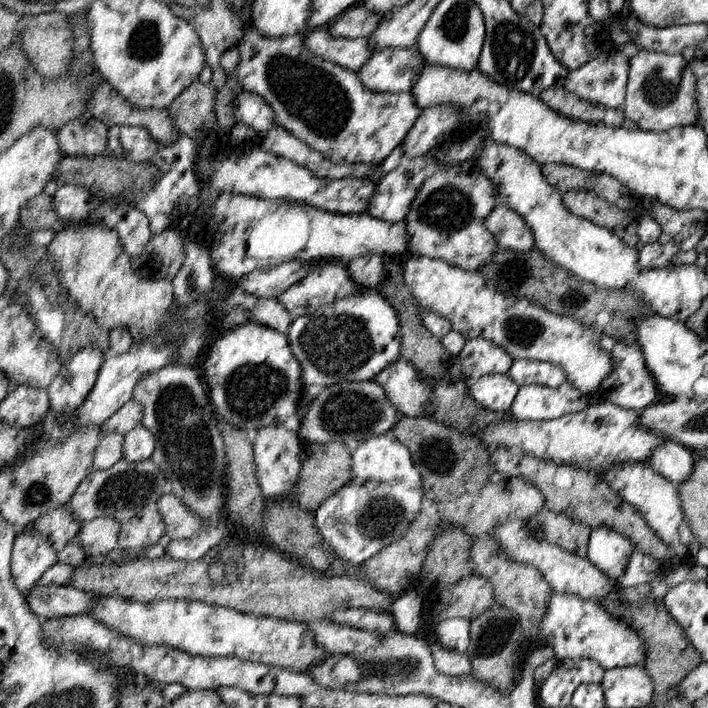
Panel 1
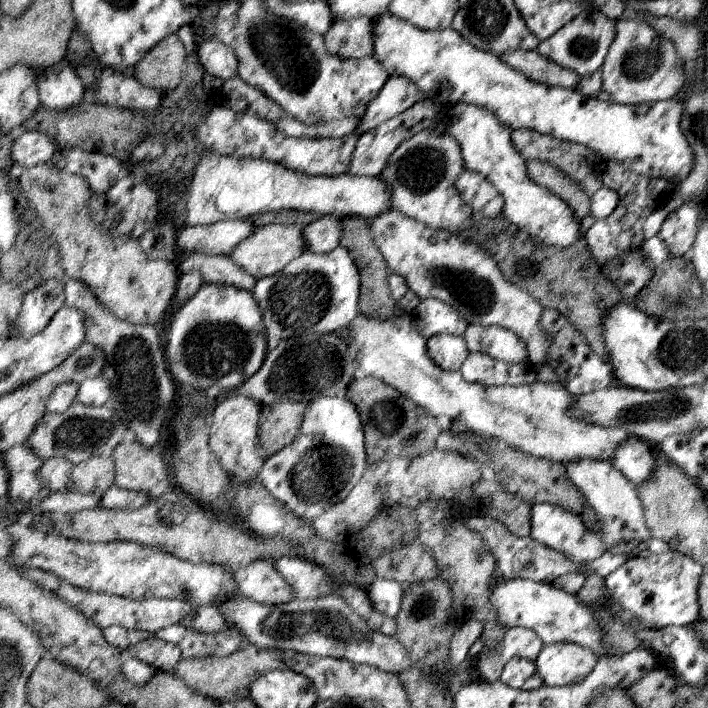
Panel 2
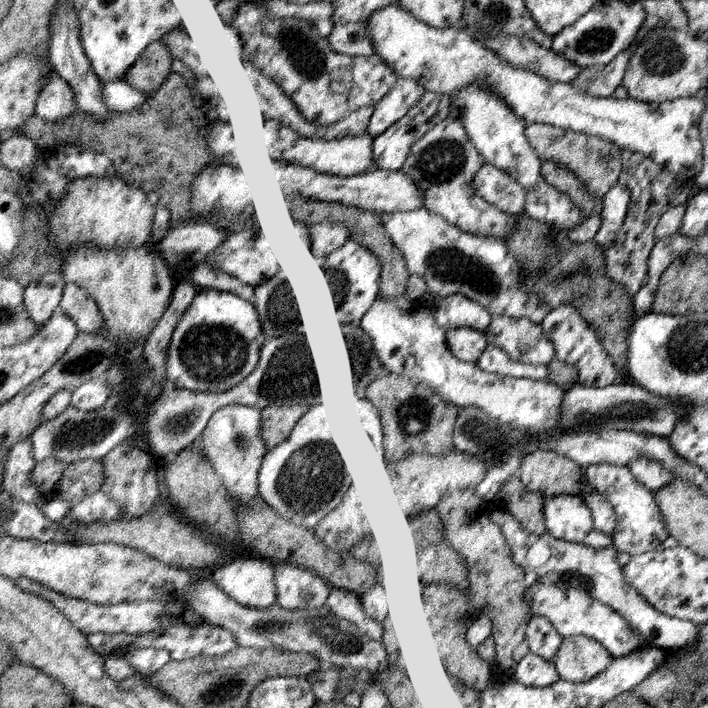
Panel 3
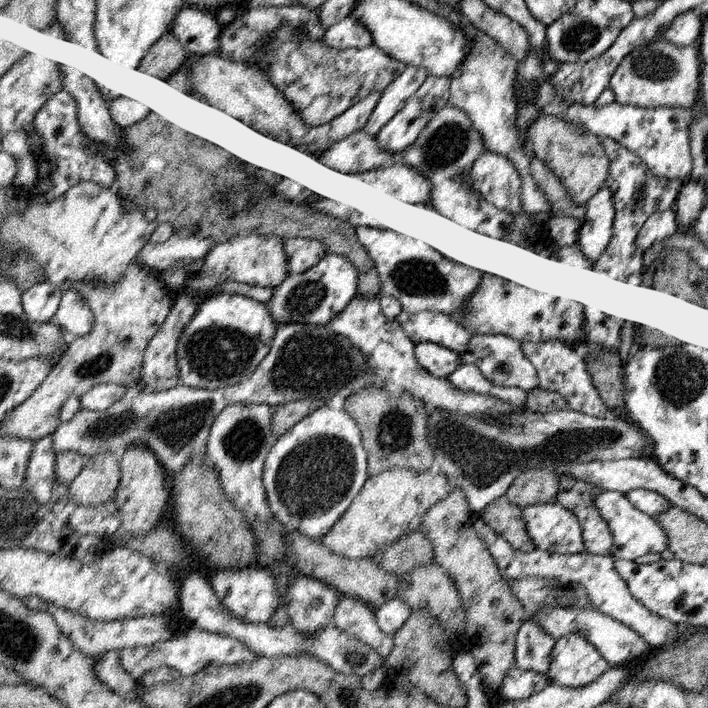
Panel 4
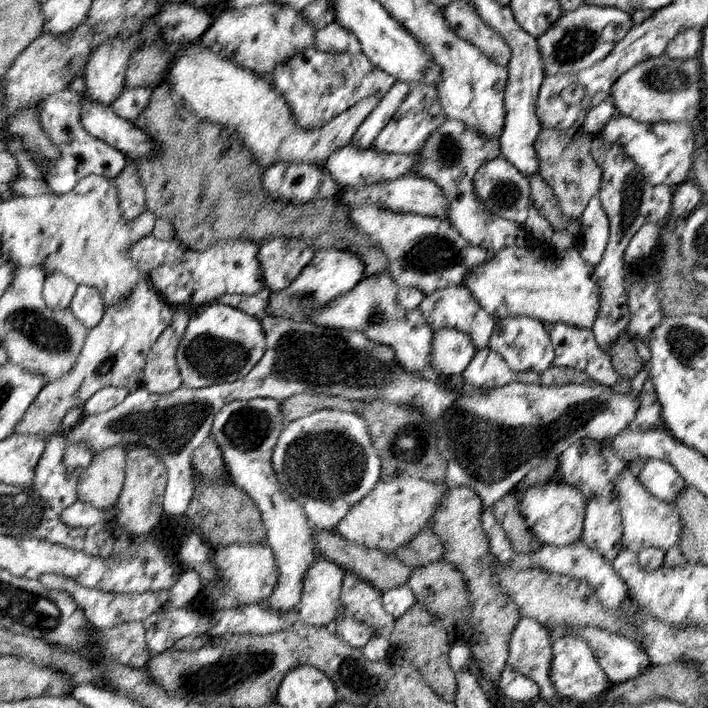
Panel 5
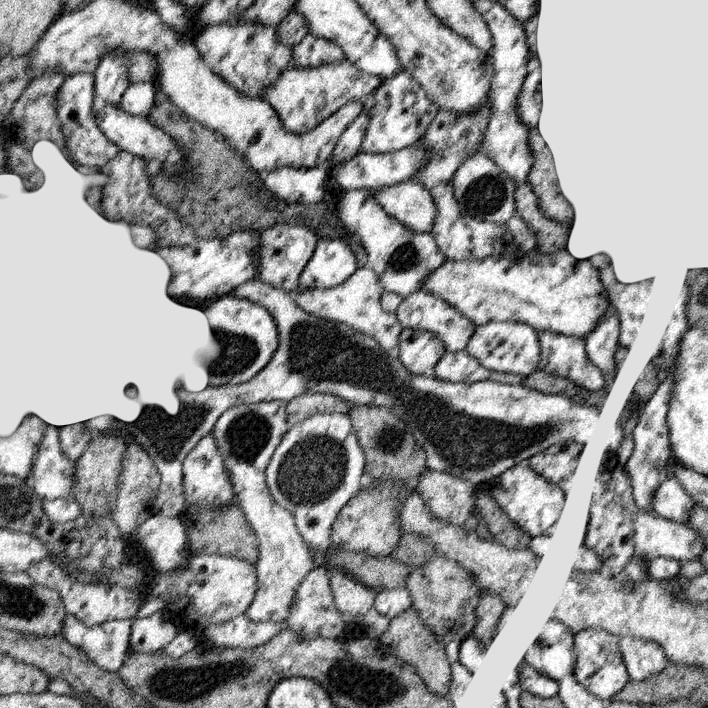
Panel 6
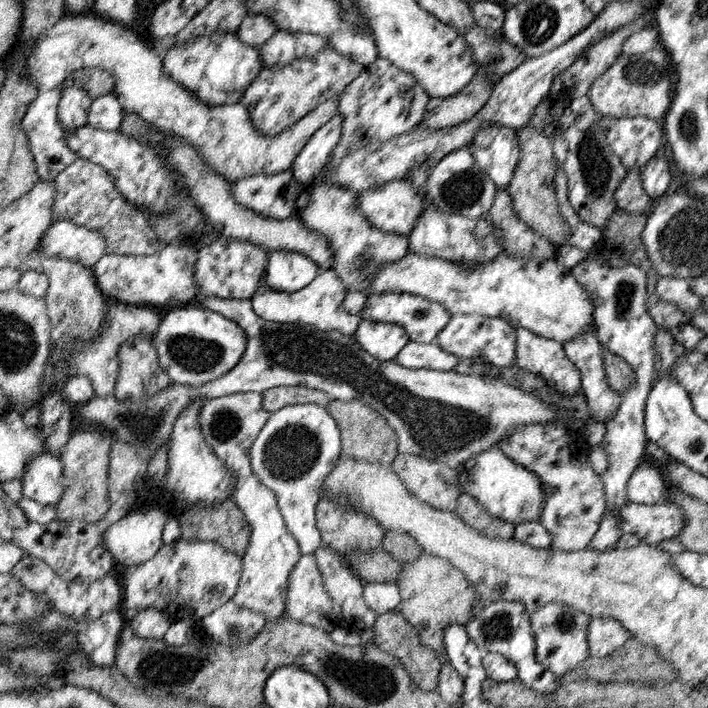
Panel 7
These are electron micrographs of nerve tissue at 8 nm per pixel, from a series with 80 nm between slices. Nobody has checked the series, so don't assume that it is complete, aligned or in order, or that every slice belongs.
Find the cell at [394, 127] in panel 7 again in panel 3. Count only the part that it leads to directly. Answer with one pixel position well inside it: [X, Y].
[391, 150]

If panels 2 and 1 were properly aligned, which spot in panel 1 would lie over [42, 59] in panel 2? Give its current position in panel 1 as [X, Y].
[72, 113]

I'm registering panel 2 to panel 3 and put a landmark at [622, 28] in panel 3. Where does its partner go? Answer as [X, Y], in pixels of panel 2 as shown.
[606, 34]

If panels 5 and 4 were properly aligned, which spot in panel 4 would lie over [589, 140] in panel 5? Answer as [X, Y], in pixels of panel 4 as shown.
[593, 130]

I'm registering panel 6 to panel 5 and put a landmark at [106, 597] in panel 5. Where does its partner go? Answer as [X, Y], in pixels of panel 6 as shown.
[92, 595]

